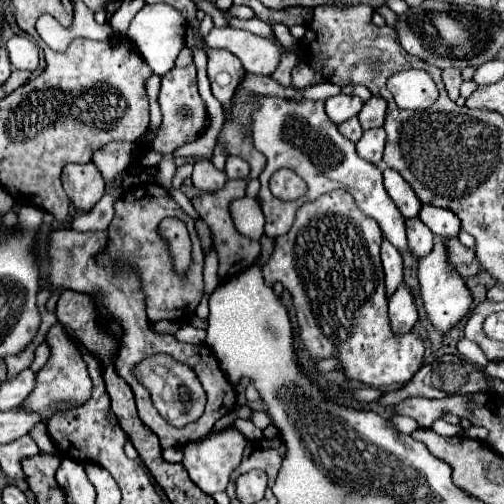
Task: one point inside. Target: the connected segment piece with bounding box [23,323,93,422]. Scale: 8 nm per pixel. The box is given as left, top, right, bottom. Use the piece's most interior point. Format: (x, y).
(64, 378)

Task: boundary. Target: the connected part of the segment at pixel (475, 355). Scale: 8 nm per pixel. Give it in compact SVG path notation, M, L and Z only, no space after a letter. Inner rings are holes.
M464 337L457 343L457 350L472 363L477 363L477 365L481 365L481 367L487 365L487 359L485 359L485 355L481 353L481 349L467 338Z

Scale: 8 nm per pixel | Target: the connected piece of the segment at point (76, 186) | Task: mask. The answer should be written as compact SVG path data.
M69 163L61 173L63 189L77 209L89 211L105 193L105 181L93 163Z

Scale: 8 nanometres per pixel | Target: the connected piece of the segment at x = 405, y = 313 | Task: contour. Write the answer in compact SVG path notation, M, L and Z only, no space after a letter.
M399 287L389 299L389 321L393 335L405 335L417 323L417 307L407 287Z

